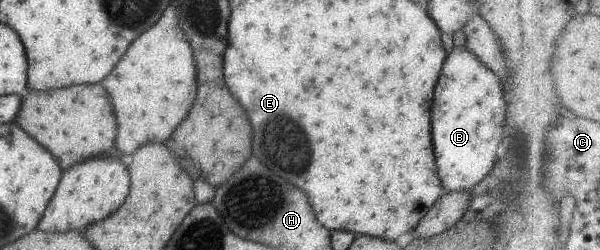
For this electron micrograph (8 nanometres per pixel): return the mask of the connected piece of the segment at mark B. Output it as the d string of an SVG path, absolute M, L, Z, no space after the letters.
M464 46L453 47L444 58L432 97L430 119L432 151L444 191L470 189L496 161L496 147L504 125L504 99L498 77Z

